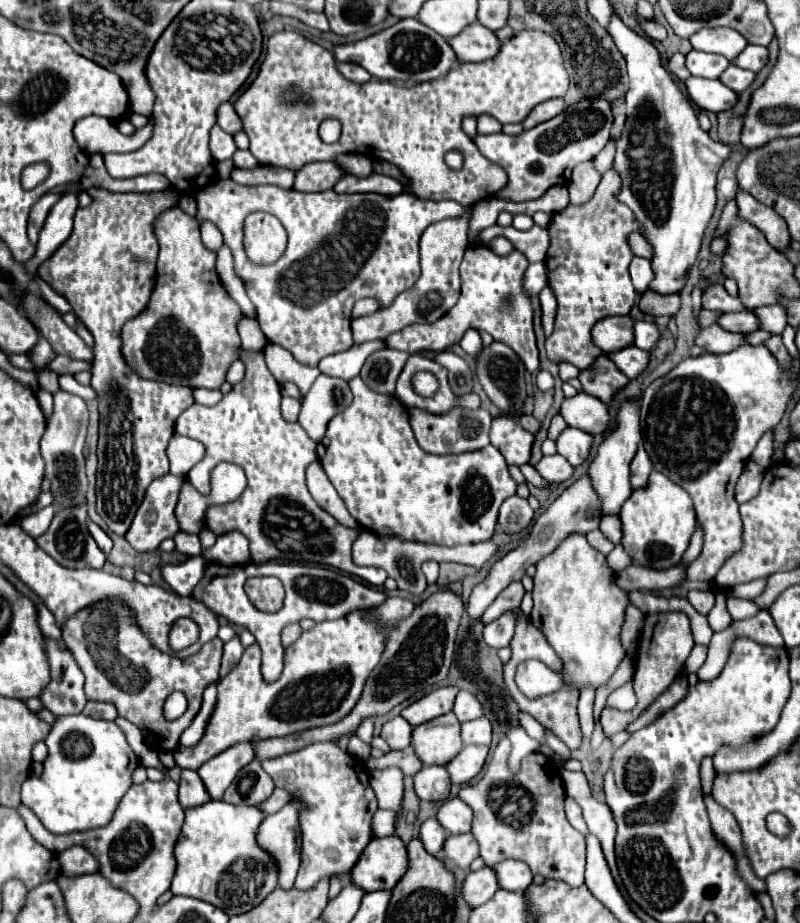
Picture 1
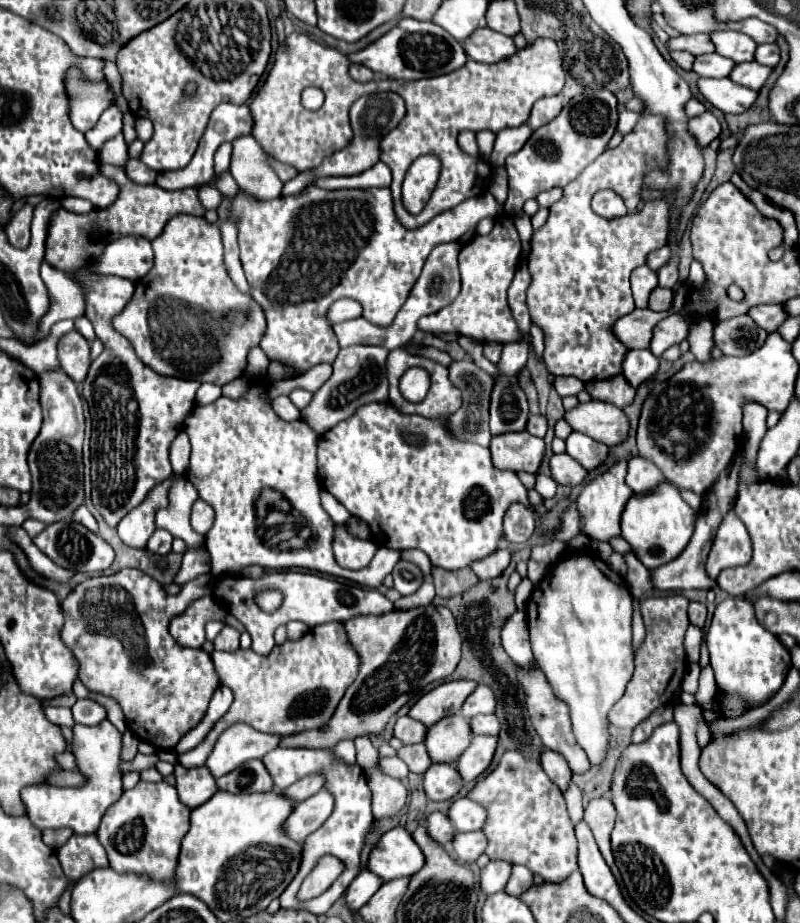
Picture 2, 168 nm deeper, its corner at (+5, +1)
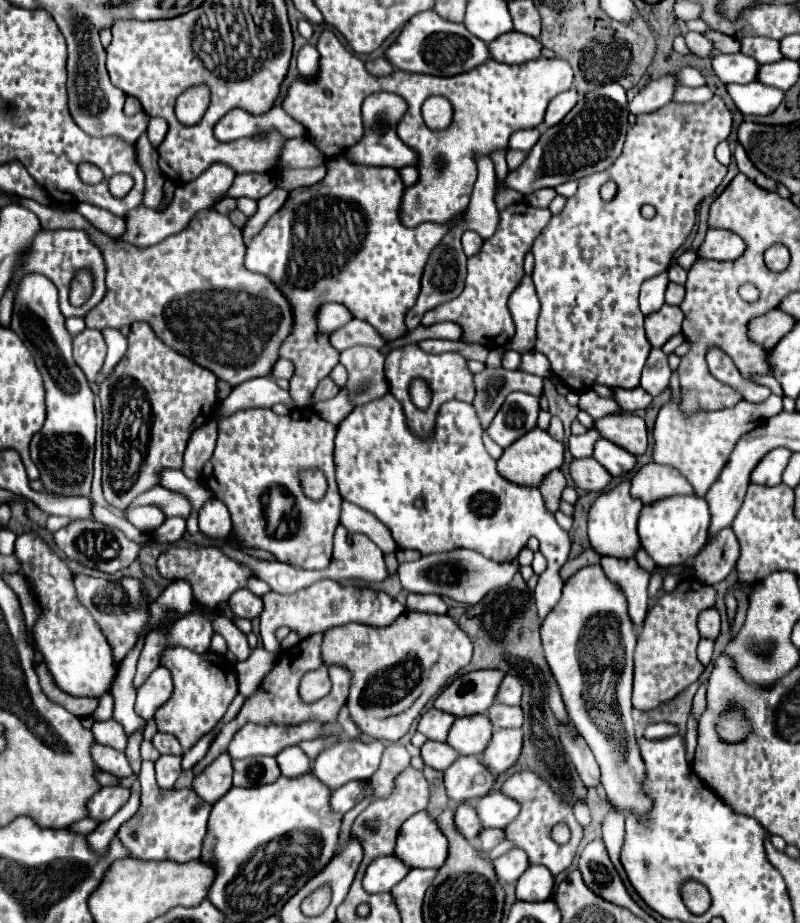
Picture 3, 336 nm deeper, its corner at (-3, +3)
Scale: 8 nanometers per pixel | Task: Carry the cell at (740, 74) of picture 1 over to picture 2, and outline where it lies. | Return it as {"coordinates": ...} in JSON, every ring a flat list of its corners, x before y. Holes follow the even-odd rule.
{"coordinates":[[743,62,743,64,735,64,729,78,733,82,749,86,751,90,761,90,761,86,765,84,769,74,771,74,769,66,761,66,757,62]]}

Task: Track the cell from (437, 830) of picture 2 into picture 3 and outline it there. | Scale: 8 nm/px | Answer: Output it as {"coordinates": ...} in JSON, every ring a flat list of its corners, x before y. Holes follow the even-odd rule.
{"coordinates":[[461,804,455,812,455,824,459,832,473,844,477,846,477,836,481,832,481,820,477,820,477,812,473,812,471,804]]}

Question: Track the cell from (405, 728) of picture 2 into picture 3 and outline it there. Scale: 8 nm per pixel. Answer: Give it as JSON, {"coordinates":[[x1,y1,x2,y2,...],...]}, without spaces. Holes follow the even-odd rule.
{"coordinates":[[431,708,427,710,419,724,417,724,417,730,423,732,429,740,437,740,437,742,445,742,447,740,447,734,449,734,449,728,453,726,453,714,449,712,441,712,437,708]]}

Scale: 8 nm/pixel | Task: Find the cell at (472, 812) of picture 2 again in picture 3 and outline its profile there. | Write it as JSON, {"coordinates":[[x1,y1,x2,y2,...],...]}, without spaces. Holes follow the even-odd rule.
{"coordinates":[[491,792,477,802,475,810,483,822,483,828,505,828,519,816,521,806,503,792]]}

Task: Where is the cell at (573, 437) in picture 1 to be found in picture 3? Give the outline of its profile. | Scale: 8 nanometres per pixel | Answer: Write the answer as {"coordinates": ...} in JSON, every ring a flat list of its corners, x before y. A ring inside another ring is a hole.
{"coordinates":[[605,438,595,444,593,458,601,466,605,466,611,476,625,476,627,472,631,472,635,468,635,456]]}

